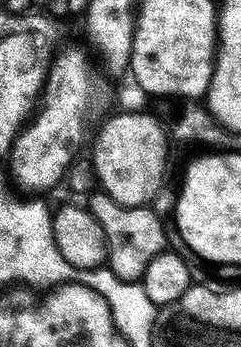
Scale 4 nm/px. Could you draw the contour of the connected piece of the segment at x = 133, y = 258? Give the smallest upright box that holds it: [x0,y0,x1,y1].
[88,189,167,283]

